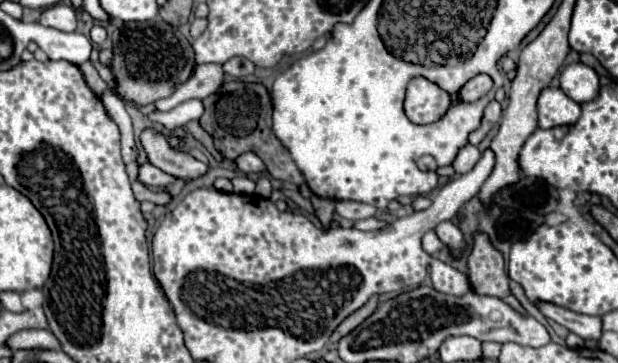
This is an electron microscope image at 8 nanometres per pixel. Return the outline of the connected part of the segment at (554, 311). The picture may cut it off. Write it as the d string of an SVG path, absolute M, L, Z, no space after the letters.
M538 302L536 306L546 318L556 320L558 324L566 326L570 332L578 334L584 340L600 340L600 336L602 336L602 318L600 316L576 314L576 312L564 310L564 308L548 304L548 302Z

